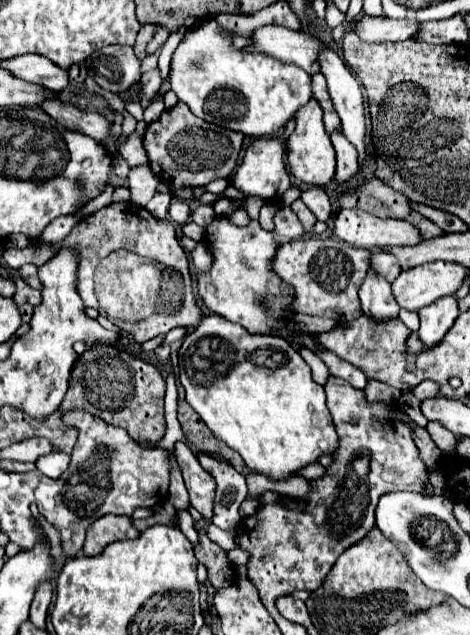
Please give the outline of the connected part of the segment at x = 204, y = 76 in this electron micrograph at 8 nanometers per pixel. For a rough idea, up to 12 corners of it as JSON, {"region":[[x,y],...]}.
{"region":[[215,20],[187,30],[171,90],[195,116],[273,136],[311,76]]}

